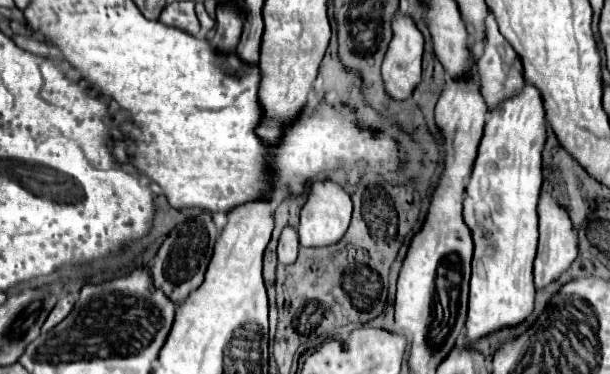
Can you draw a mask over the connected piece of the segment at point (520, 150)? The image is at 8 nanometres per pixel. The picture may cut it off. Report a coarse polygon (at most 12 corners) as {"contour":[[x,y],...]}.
{"contour":[[545,109],[487,119],[463,215],[467,339],[533,311]]}

